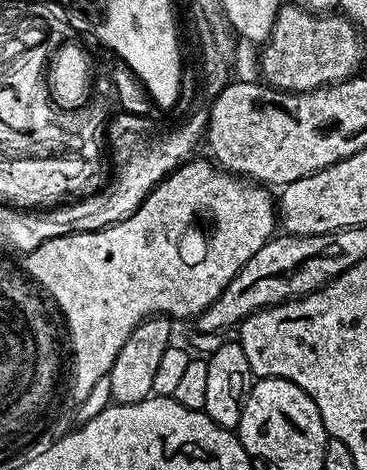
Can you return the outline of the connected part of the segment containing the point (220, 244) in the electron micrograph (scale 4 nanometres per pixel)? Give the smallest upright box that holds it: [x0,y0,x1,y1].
[27,159,278,344]

